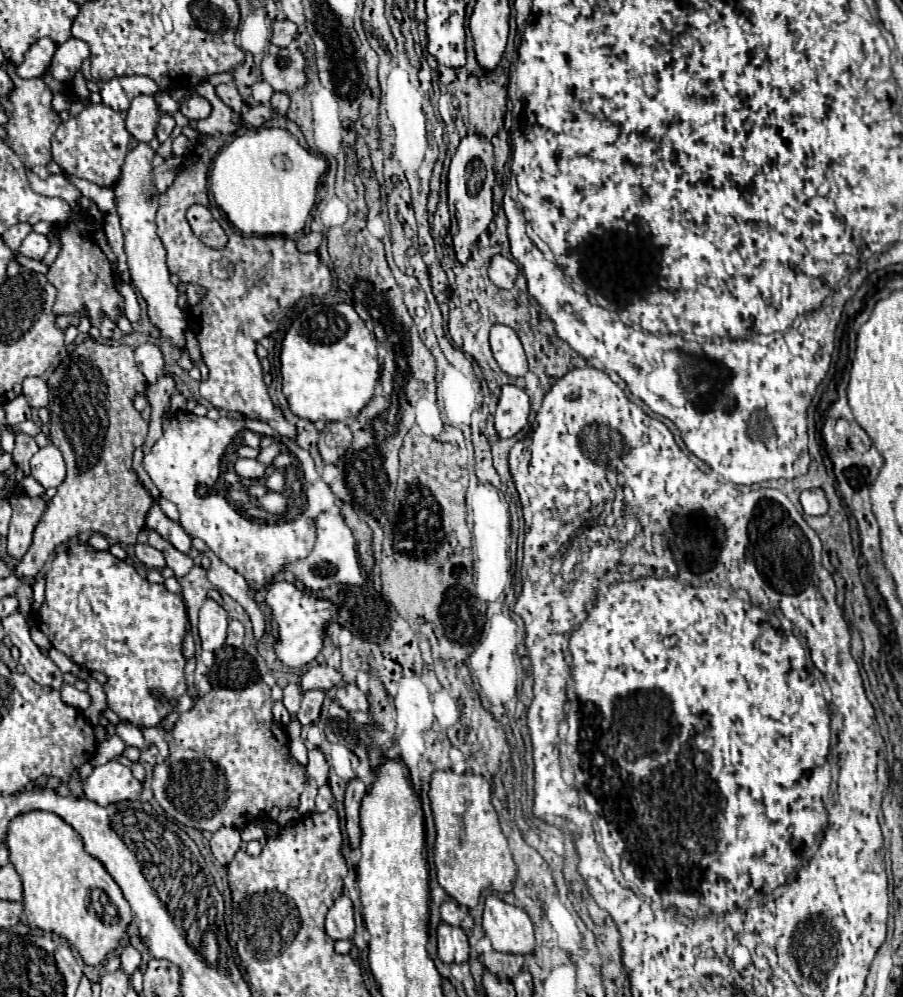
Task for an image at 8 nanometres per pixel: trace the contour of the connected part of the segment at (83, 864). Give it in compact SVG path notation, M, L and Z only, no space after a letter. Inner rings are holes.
M30 811L30 813L18 815L10 823L6 845L10 849L10 863L16 867L24 883L24 913L20 921L24 925L60 935L80 953L86 965L92 965L92 967L100 965L106 959L106 955L120 945L122 937L126 935L128 925L134 919L128 901L124 899L118 883L110 877L106 867L84 851L82 837L62 817L54 813L46 813L46 811ZM94 889L102 891L102 897L98 895L96 905L92 901Z

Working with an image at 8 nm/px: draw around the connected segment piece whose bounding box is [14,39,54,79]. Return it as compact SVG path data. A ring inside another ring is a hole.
M38 39L30 51L26 53L26 59L22 65L18 65L14 71L22 79L34 79L44 73L44 69L50 65L54 53L54 43L46 39Z

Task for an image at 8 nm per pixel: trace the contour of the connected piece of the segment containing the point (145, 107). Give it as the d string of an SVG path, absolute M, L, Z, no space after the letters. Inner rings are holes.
M138 95L128 113L126 113L126 129L140 141L150 143L156 137L158 125L158 105L150 95Z

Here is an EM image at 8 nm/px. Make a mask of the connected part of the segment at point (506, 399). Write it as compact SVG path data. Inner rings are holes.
M502 385L498 409L494 413L496 431L500 437L516 435L526 423L530 413L530 397L516 385Z

